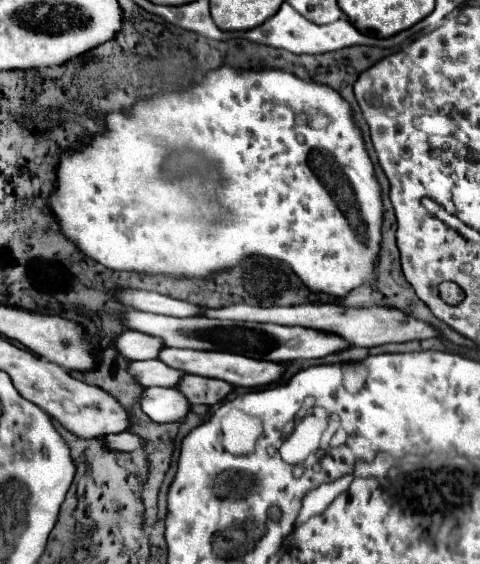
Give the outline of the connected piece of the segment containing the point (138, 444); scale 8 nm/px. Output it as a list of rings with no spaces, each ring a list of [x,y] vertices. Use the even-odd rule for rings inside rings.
[[[120,432],[120,434],[108,434],[106,436],[108,450],[120,450],[120,452],[134,452],[144,446],[144,440],[132,432]]]

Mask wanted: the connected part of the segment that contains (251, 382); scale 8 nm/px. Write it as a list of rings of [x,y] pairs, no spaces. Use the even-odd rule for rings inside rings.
[[[164,348],[158,356],[168,366],[182,370],[186,374],[198,374],[198,376],[238,376],[238,378],[220,378],[230,382],[232,386],[244,386],[244,388],[262,388],[272,382],[278,382],[286,370],[284,362],[266,362],[266,360],[252,360],[248,356],[232,354],[232,352],[206,352],[206,350],[180,350],[180,348]]]

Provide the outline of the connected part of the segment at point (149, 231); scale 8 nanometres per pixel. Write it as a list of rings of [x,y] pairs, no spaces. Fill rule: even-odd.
[[[218,68],[216,72],[208,72],[204,84],[196,84],[186,92],[170,92],[162,96],[152,96],[134,104],[130,112],[110,112],[106,116],[106,132],[92,138],[90,144],[78,150],[66,150],[60,156],[58,166],[58,182],[50,200],[50,208],[60,220],[60,230],[78,244],[78,248],[104,264],[110,270],[134,270],[146,274],[172,274],[172,276],[188,276],[200,278],[220,272],[224,268],[236,266],[244,256],[264,256],[286,262],[300,280],[314,292],[326,292],[332,296],[344,296],[350,290],[362,284],[374,284],[374,262],[380,250],[380,226],[382,226],[382,198],[380,184],[374,178],[374,166],[364,148],[362,132],[352,120],[352,110],[348,102],[328,86],[304,82],[294,74],[282,70],[234,70],[234,68]],[[174,148],[190,148],[194,152],[204,154],[206,158],[218,162],[216,177],[201,178],[190,173],[182,179],[170,181],[164,177],[165,158]]]

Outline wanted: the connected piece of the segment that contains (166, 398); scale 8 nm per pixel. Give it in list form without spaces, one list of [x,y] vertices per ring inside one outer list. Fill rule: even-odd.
[[[146,388],[140,406],[154,422],[164,424],[184,420],[190,404],[178,388]]]

